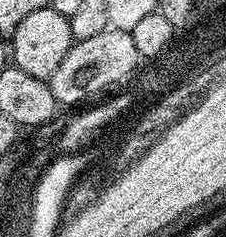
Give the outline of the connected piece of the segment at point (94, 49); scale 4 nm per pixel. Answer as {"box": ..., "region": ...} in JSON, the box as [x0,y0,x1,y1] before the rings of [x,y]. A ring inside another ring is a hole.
{"box":[48,27,140,108],"region":[[[110,27],[104,33],[99,33],[96,37],[91,37],[89,41],[80,41],[79,43],[74,42],[71,47],[68,49],[68,53],[64,55],[64,61],[60,61],[60,65],[56,65],[56,73],[52,73],[52,77],[48,80],[50,88],[52,89],[52,97],[56,97],[56,101],[63,108],[65,107],[74,107],[77,108],[79,105],[77,103],[82,103],[85,99],[90,99],[93,95],[98,94],[102,88],[104,87],[112,87],[116,83],[122,83],[126,78],[129,77],[130,74],[133,73],[134,70],[137,69],[138,63],[140,64],[140,56],[138,54],[138,50],[136,49],[136,41],[132,41],[132,37],[128,31],[121,31],[120,29],[116,29],[115,27]]]}

